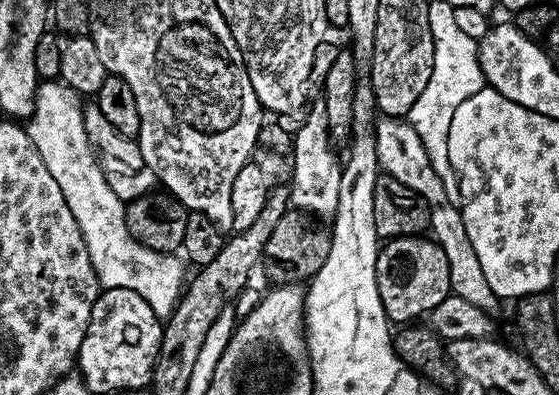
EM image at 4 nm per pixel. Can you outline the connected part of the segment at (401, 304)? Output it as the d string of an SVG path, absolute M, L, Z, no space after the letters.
M427 236L386 239L379 247L375 275L383 310L389 316L411 313L430 315L431 310L451 293L449 260L445 260L445 252L438 242Z

